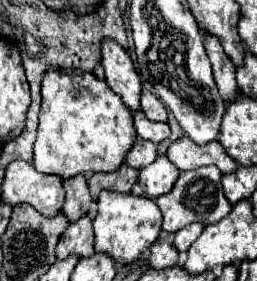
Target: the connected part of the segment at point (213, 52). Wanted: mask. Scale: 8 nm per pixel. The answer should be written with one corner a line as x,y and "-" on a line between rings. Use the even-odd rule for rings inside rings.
204,34
204,46
206,46
206,54
212,62
218,92
224,102
232,102
238,92
236,78
234,78
234,64
228,62
228,56
224,54
224,50
220,48
220,42
214,36
210,38
208,34

